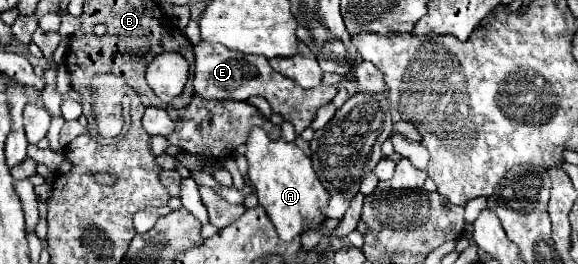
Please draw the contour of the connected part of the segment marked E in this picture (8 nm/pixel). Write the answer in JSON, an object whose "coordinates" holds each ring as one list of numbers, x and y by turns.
{"coordinates":[[197,43,195,45,195,79,193,79,197,95,203,99,235,99,245,101,247,97,261,95,269,101,273,113,283,115,285,121,293,123,295,131,301,133,305,127,311,125,315,119,315,113,321,105,329,103,333,99,331,85,319,85,313,89,303,89,291,79,283,77,281,73,273,71,269,61,261,55,239,55,235,51,229,51,223,45,211,45,211,43]]}

